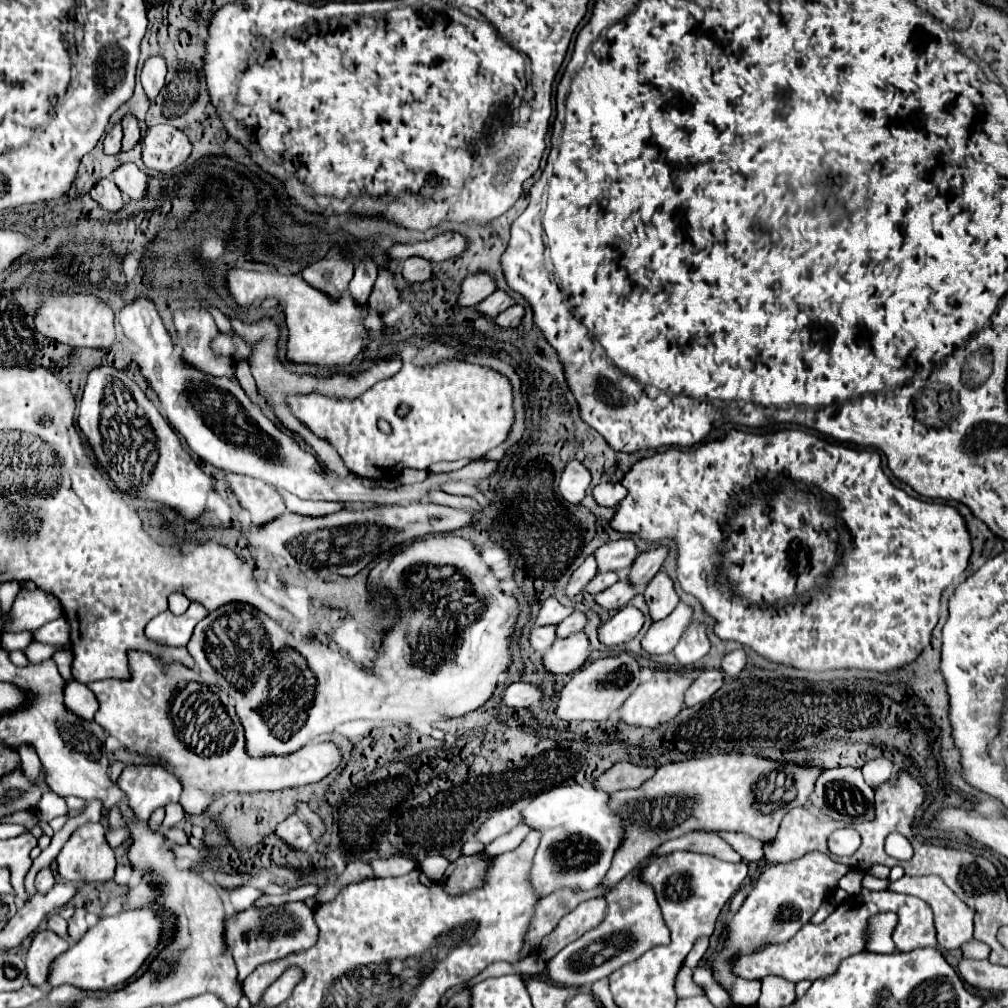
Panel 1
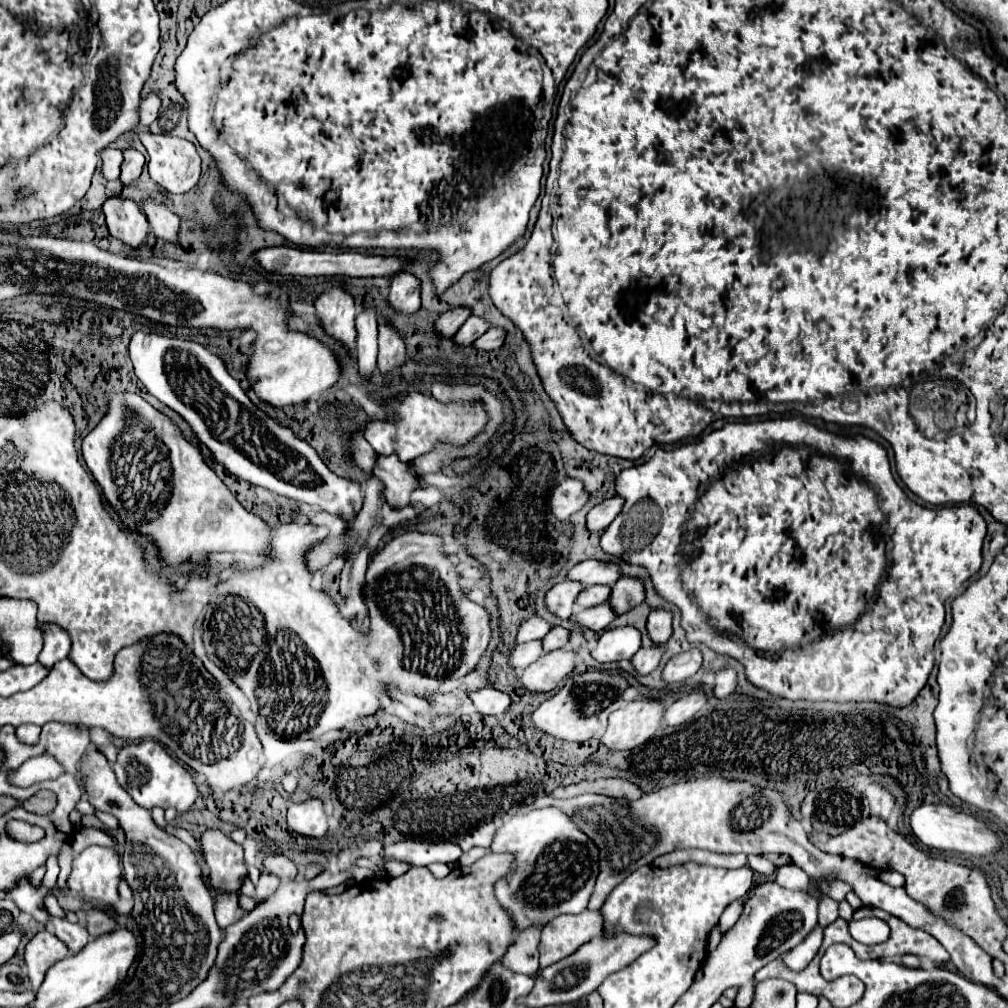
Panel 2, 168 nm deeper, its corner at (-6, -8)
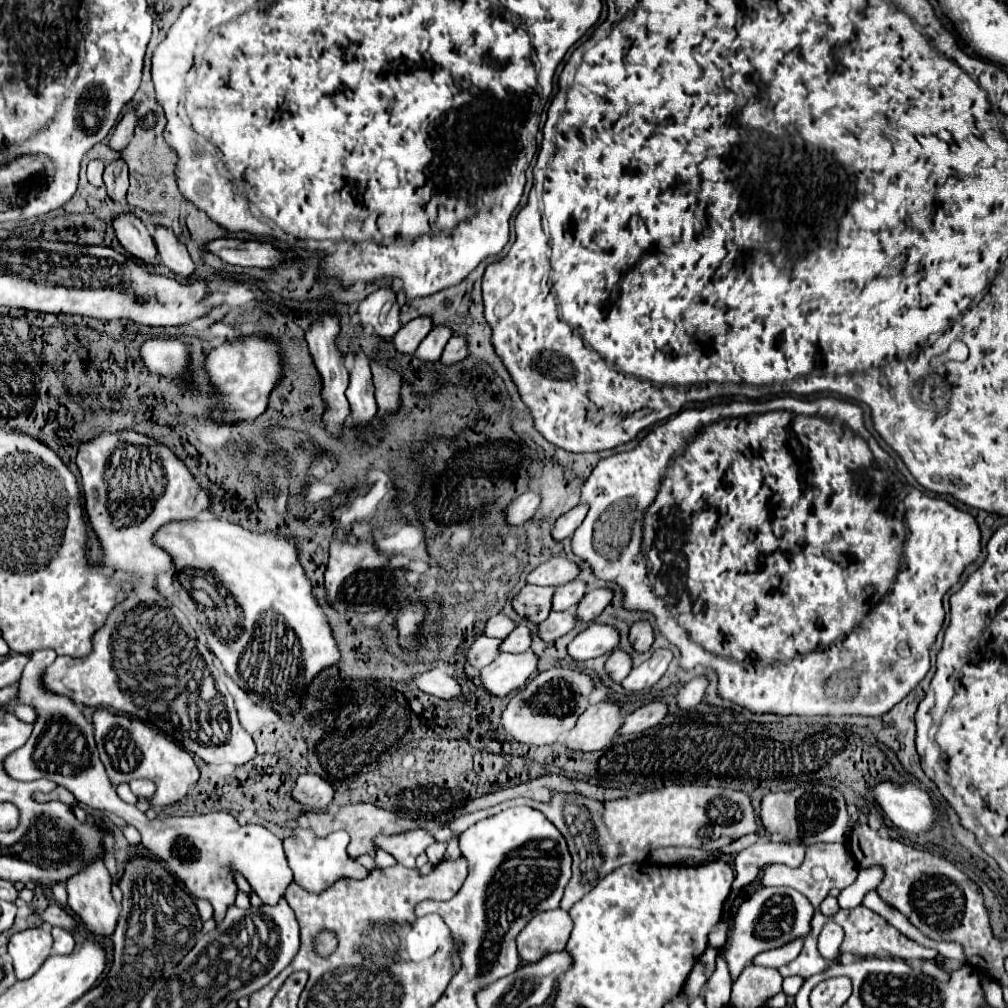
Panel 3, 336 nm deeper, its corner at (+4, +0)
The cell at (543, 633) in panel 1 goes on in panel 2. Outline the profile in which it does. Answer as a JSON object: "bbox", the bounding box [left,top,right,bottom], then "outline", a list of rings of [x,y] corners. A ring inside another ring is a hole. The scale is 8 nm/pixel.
{"bbox":[507,640,543,670],"outline":[[[539,640],[535,642],[525,642],[525,644],[515,644],[507,656],[507,662],[513,670],[523,670],[527,668],[539,654],[543,654],[543,648],[539,646]]]}

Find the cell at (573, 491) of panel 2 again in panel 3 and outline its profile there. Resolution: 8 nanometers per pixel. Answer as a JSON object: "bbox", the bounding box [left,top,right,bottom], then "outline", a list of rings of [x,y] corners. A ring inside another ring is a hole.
{"bbox":[507,492,541,526],"outline":[[[525,492],[515,502],[509,504],[507,522],[515,524],[515,526],[523,524],[529,518],[533,518],[533,514],[539,510],[539,506],[541,506],[541,494],[539,492]]]}

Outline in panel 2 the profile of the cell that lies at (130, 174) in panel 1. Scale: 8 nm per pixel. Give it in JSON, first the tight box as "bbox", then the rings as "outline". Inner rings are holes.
{"bbox":[143,200,181,244],"outline":[[[145,200],[143,202],[143,212],[149,220],[149,226],[151,226],[151,232],[155,234],[155,238],[165,240],[169,244],[179,244],[181,218],[177,214],[167,210],[157,200]]]}

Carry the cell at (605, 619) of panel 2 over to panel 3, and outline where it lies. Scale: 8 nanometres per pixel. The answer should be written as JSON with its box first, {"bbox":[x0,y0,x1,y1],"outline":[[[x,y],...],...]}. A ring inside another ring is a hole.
{"bbox":[539,610,579,642],"outline":[[[565,610],[565,612],[551,612],[549,618],[545,622],[539,624],[539,636],[545,642],[557,640],[561,636],[565,636],[569,630],[573,630],[577,626],[579,618],[573,610]]]}

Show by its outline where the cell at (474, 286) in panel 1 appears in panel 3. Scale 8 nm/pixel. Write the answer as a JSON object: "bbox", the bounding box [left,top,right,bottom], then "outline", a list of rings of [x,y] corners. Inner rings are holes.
{"bbox":[393,318,433,354],"outline":[[[415,318],[413,322],[407,322],[405,326],[401,326],[401,330],[393,338],[393,344],[399,352],[413,354],[417,350],[417,346],[421,344],[421,340],[431,330],[433,330],[433,320],[431,318]]]}

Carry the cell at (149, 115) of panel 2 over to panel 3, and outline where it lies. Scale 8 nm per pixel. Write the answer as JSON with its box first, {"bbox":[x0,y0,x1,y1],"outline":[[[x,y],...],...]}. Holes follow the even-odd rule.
{"bbox":[109,110,137,150],"outline":[[[129,110],[127,114],[123,114],[123,118],[119,120],[119,124],[115,126],[115,132],[113,132],[113,138],[111,138],[109,146],[115,148],[115,150],[123,150],[131,142],[131,138],[133,138],[135,122],[137,122],[135,110]]]}

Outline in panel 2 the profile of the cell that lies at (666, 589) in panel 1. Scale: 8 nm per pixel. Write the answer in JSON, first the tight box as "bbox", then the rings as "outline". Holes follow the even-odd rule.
{"bbox":[647,610,671,646],"outline":[[[653,610],[647,618],[647,632],[649,632],[649,638],[655,646],[661,646],[669,640],[671,636],[671,612],[667,610]]]}

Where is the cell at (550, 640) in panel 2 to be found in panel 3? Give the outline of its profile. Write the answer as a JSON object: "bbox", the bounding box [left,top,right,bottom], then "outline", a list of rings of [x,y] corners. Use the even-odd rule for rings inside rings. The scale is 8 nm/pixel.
{"bbox":[501,624,531,652],"outline":[[[519,624],[501,644],[501,652],[525,652],[531,648],[531,630],[525,624]]]}

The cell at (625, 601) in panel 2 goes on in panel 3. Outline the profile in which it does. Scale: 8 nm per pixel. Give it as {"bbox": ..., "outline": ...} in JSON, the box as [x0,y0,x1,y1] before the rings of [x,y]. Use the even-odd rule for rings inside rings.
{"bbox":[577,588,613,622],"outline":[[[597,588],[597,590],[587,592],[577,608],[579,620],[583,620],[583,622],[595,620],[607,608],[607,604],[611,604],[611,600],[613,600],[611,588]]]}

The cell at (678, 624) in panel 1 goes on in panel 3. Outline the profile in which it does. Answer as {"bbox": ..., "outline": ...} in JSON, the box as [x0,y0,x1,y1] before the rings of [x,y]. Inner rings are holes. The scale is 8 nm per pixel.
{"bbox":[605,650,631,682],"outline":[[[615,650],[609,660],[605,662],[605,668],[609,672],[609,676],[615,680],[615,682],[623,682],[629,672],[631,672],[631,656],[625,652],[625,650]]]}

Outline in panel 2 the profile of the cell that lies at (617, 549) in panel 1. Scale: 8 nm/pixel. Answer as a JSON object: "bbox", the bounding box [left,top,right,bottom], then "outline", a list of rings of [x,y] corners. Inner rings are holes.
{"bbox":[567,560,619,586],"outline":[[[583,560],[567,572],[567,580],[579,582],[583,586],[593,586],[593,584],[613,586],[619,580],[619,566],[613,562]]]}

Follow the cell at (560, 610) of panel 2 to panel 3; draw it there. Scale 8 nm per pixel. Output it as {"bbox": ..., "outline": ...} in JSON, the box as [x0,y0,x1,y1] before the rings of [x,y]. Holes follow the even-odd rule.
{"bbox":[513,586,555,622],"outline":[[[525,586],[515,598],[513,608],[519,616],[527,616],[533,622],[543,622],[551,612],[551,598],[555,586]]]}

